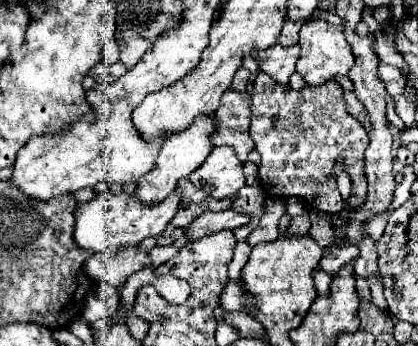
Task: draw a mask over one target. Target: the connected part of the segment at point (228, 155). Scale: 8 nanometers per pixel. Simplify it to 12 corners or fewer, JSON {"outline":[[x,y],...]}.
{"outline":[[229,145],[213,147],[189,179],[215,199],[245,185]]}

